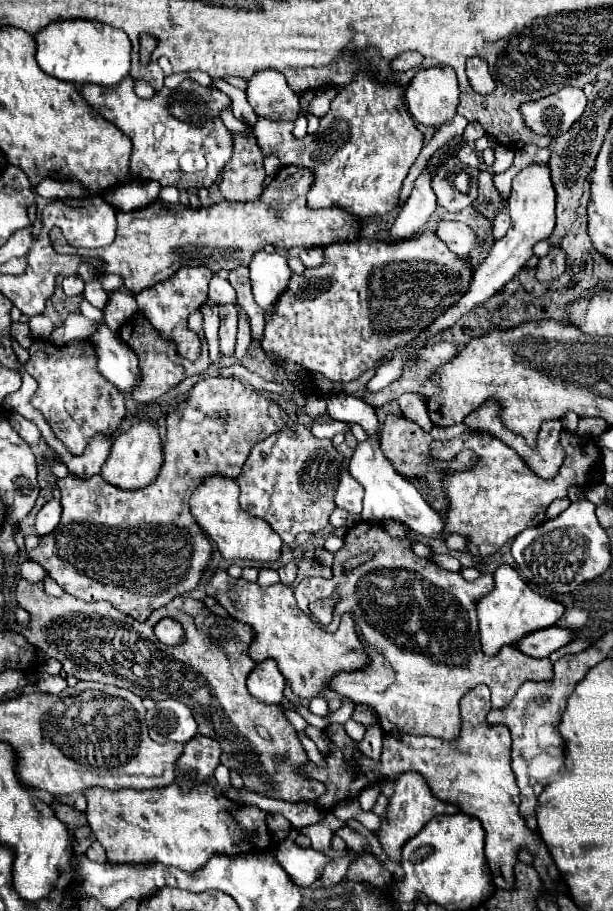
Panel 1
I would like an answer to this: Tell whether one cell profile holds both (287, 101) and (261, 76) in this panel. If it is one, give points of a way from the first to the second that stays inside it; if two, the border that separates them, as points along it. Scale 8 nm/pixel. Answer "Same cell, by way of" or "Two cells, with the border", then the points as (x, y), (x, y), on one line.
Same cell, by way of (288, 100)

